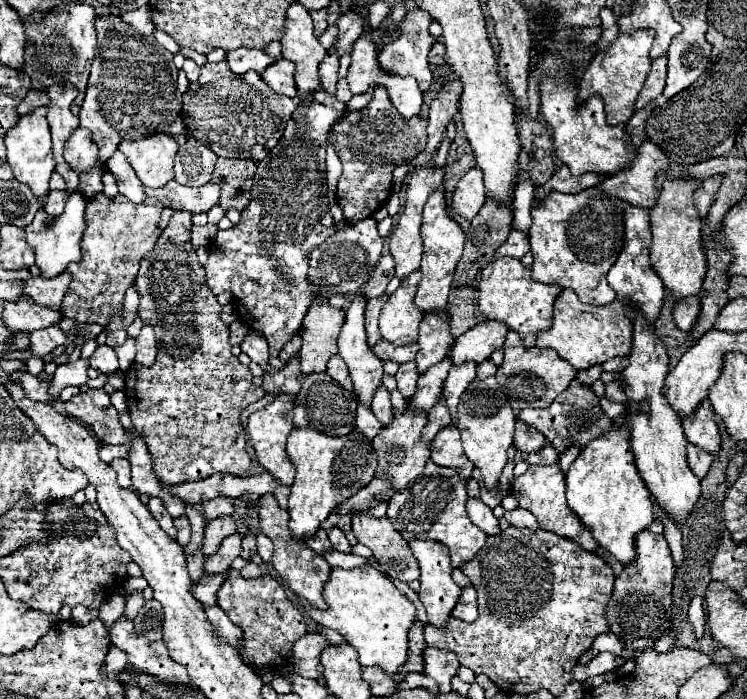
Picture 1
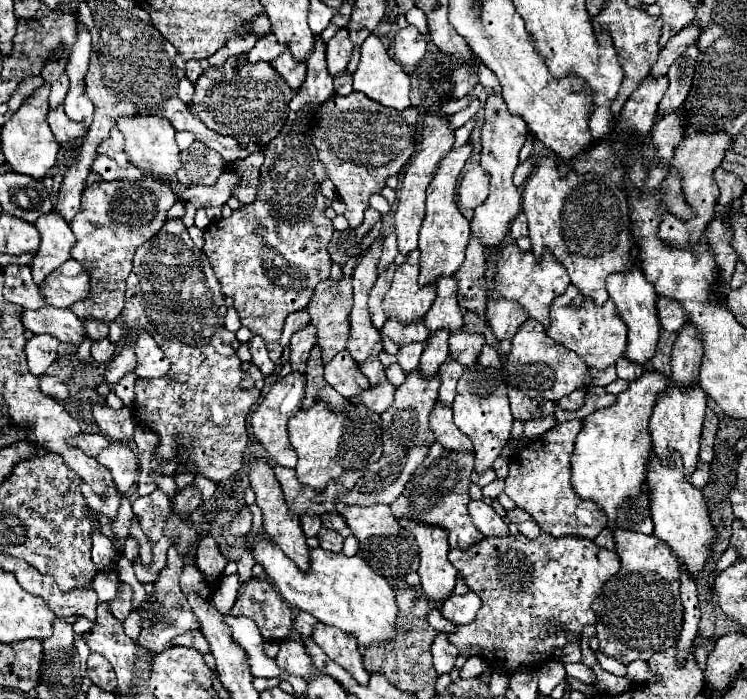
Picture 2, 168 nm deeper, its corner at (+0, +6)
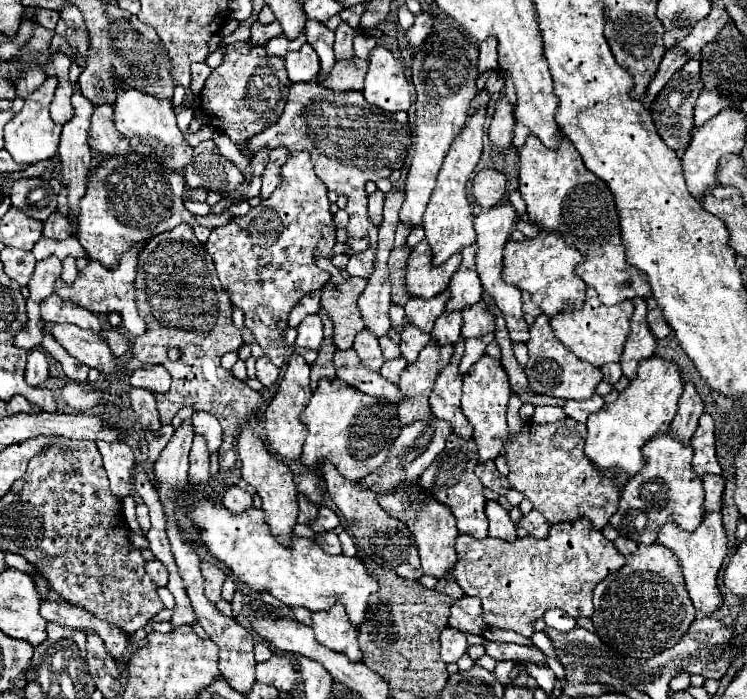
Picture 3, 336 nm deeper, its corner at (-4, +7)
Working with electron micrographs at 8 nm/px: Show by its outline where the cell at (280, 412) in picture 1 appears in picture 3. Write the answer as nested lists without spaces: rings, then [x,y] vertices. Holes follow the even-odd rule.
[[[293,354],[289,358],[285,376],[283,376],[279,388],[277,388],[277,394],[273,396],[271,404],[267,406],[265,418],[263,418],[269,446],[283,460],[297,460],[301,456],[301,446],[303,446],[303,440],[305,440],[307,432],[305,432],[305,426],[299,420],[299,414],[309,404],[309,398],[311,398],[311,390],[309,390],[309,364],[303,360],[303,356]]]

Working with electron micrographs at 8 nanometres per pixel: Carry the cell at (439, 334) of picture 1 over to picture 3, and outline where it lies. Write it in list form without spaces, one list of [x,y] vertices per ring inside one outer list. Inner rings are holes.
[[[475,244],[471,248],[465,248],[461,256],[461,266],[453,274],[447,288],[451,292],[451,298],[445,304],[445,312],[461,312],[481,300],[483,286],[475,270]]]

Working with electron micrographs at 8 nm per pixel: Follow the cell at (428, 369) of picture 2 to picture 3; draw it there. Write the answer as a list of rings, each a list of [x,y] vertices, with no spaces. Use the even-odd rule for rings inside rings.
[[[445,312],[437,318],[435,328],[431,332],[433,340],[439,346],[447,346],[447,344],[457,344],[459,334],[461,334],[461,312]]]

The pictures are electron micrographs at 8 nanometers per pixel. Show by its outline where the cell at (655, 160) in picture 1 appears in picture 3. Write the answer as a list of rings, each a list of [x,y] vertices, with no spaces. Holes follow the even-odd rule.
[[[703,90],[697,98],[697,104],[695,104],[695,110],[693,110],[693,132],[699,130],[711,116],[719,114],[723,110],[723,100],[719,100],[719,96],[715,96],[715,92],[707,92]]]

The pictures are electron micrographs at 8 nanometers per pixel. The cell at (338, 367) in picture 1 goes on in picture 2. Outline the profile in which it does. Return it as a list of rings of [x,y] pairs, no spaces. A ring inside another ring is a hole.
[[[339,351],[339,355],[335,355],[335,359],[325,365],[325,379],[345,399],[351,399],[353,395],[359,395],[371,387],[347,351]]]

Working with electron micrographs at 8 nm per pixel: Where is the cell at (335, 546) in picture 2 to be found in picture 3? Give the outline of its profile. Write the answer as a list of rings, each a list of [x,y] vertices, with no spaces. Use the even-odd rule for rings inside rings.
[[[321,532],[315,536],[315,542],[327,552],[327,554],[341,554],[341,542],[335,532]]]

